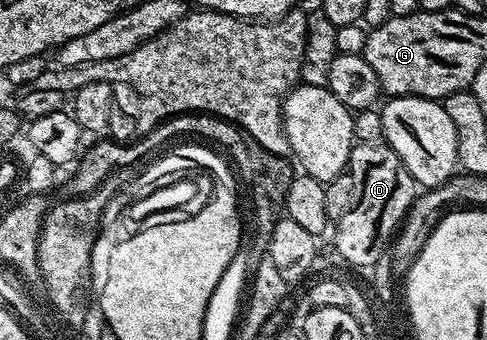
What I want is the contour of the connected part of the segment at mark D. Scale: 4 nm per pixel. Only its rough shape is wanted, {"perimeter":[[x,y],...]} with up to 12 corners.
{"perimeter":[[385,141],[351,149],[353,209],[334,224],[347,263],[374,268],[417,198]]}

